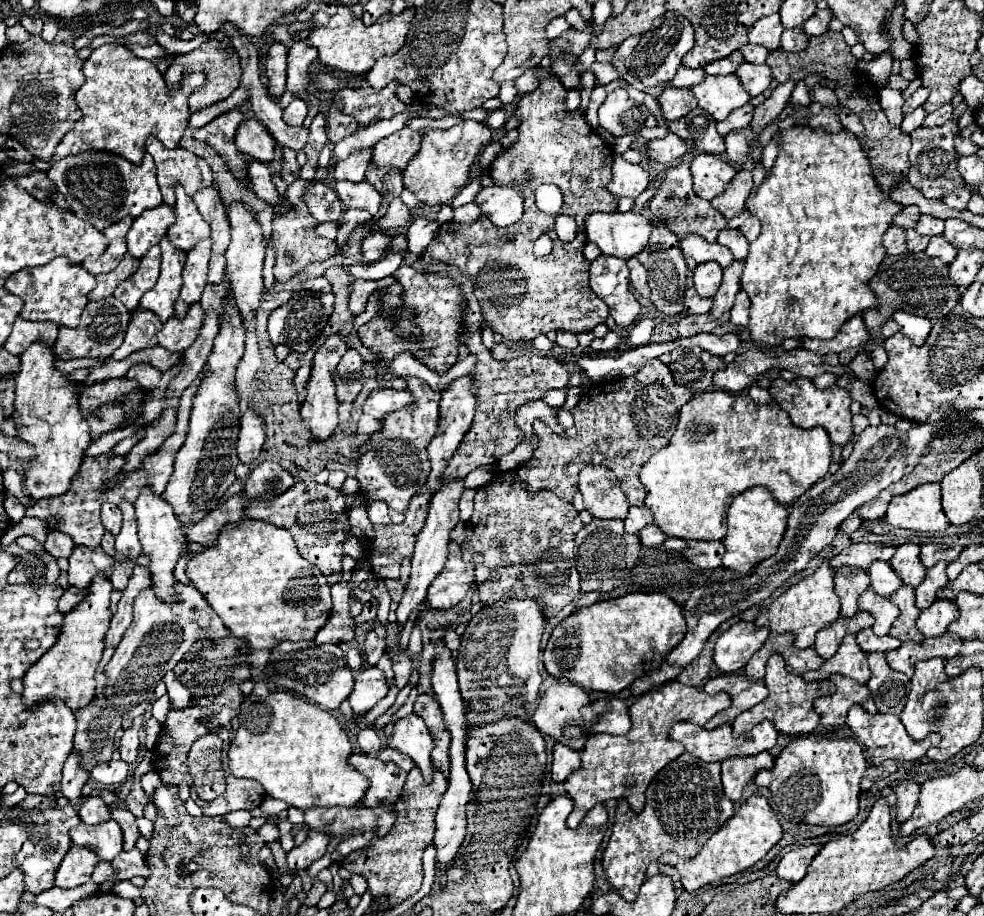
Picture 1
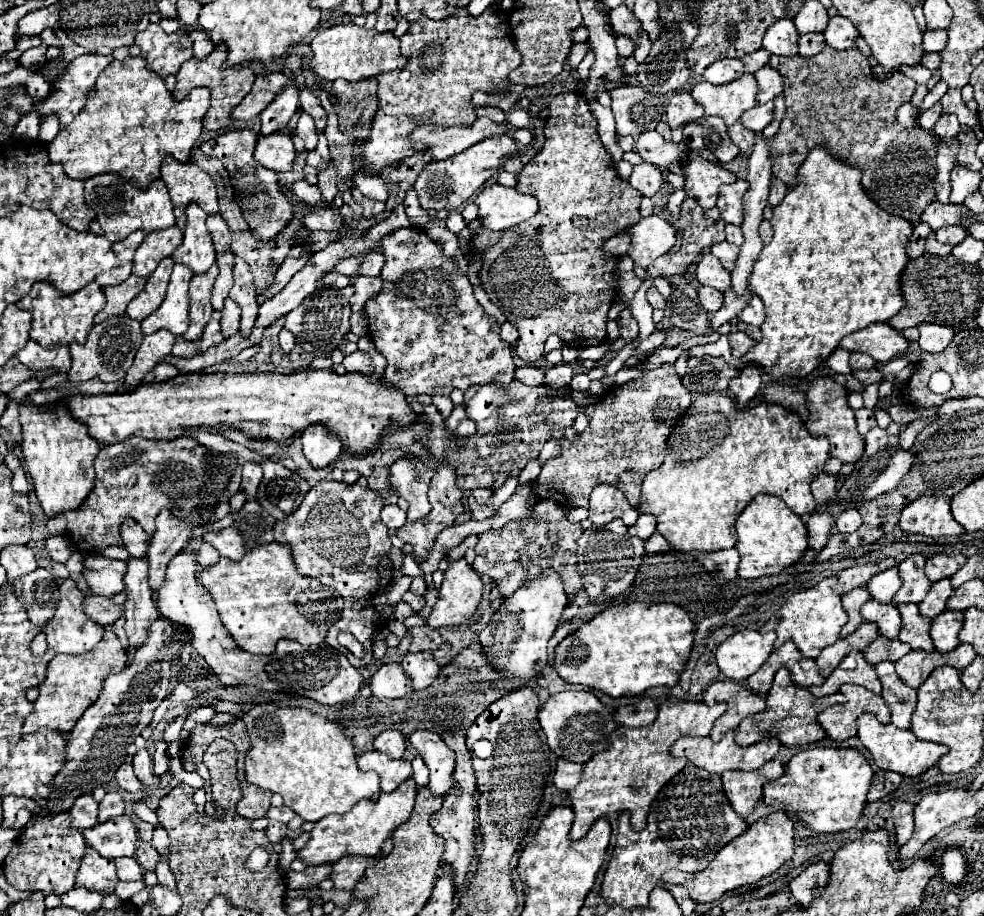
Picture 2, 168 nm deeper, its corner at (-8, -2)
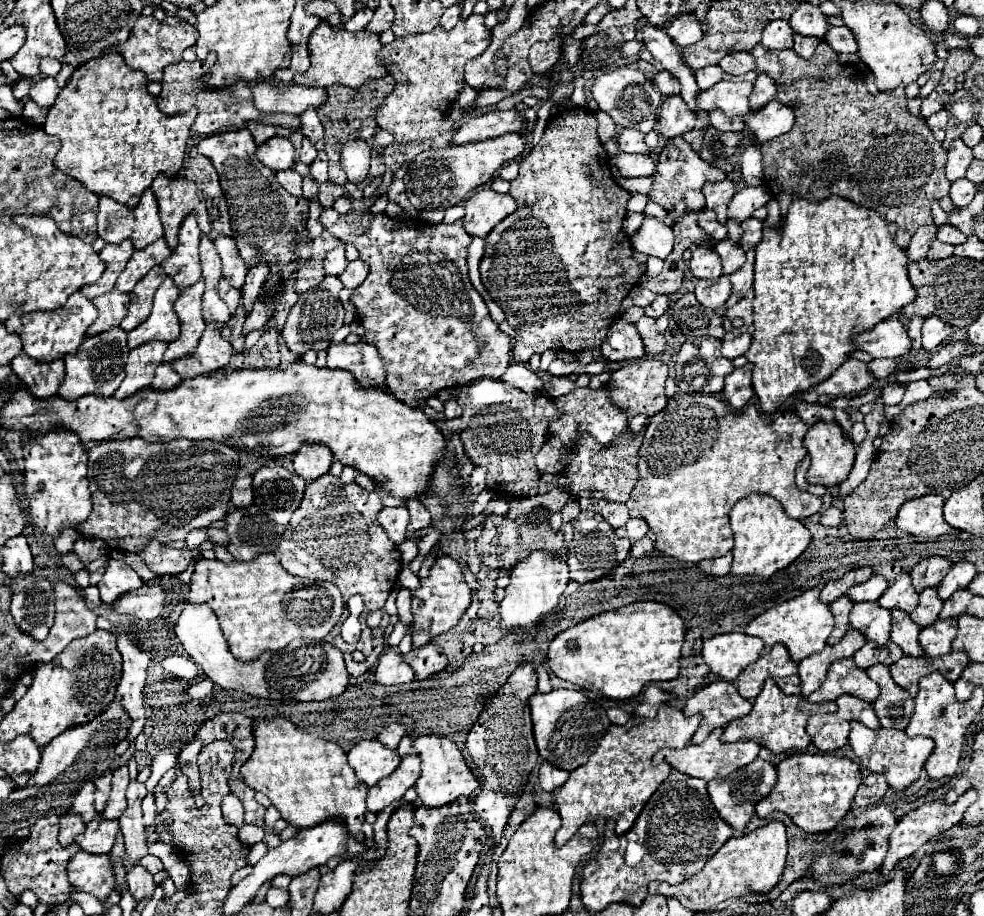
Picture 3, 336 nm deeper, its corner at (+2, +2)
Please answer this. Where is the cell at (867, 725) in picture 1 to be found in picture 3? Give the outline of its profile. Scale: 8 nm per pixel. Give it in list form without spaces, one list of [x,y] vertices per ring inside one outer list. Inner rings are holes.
[[[853,721],[849,733],[849,745],[853,747],[855,755],[861,759],[863,767],[873,773],[883,773],[887,777],[889,787],[895,791],[909,787],[919,777],[923,763],[927,761],[927,757],[933,753],[935,747],[935,743],[929,737],[907,737],[899,729],[883,729],[883,727],[873,731],[861,725],[861,721],[859,723]]]

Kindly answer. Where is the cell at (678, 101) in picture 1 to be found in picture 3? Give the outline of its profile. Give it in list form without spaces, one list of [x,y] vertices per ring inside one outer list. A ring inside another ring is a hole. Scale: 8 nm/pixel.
[[[679,95],[667,97],[659,113],[659,135],[665,139],[679,137],[691,131],[695,125],[695,113],[681,101]]]

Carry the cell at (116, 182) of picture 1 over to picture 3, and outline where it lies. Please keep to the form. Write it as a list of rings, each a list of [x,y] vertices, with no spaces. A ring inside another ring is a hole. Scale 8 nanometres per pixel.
[[[147,189],[135,209],[129,209],[111,197],[101,195],[99,197],[99,213],[97,213],[97,233],[101,239],[105,239],[105,243],[121,243],[123,239],[131,239],[135,249],[143,249],[149,243],[153,243],[155,239],[163,237],[163,225],[159,219],[157,199],[153,197],[153,191]]]

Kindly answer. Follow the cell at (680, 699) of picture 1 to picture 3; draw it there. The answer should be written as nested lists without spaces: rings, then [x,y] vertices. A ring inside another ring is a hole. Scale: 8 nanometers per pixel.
[[[665,703],[661,705],[655,719],[631,717],[625,725],[611,725],[589,761],[571,771],[569,779],[555,791],[555,807],[561,815],[561,827],[555,835],[555,845],[563,847],[583,823],[589,823],[597,817],[615,819],[619,835],[629,831],[649,795],[653,795],[671,773],[669,765],[653,765],[651,757],[661,747],[687,745],[699,727],[699,721],[701,713],[685,717],[683,711]]]

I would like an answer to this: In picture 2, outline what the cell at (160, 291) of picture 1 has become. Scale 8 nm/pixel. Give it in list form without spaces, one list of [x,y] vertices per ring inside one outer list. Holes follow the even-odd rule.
[[[175,265],[173,275],[169,281],[167,297],[161,307],[141,323],[143,335],[151,335],[159,329],[167,329],[173,335],[185,335],[189,329],[189,303],[187,303],[187,289],[191,281],[191,271],[185,265]]]

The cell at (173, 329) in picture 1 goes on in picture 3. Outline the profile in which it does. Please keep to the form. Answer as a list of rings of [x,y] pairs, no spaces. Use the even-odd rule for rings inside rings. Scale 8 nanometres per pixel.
[[[207,323],[197,351],[191,353],[189,357],[171,361],[173,369],[181,375],[181,377],[195,377],[195,375],[203,375],[203,373],[213,373],[221,367],[225,367],[229,363],[233,355],[233,347],[227,339],[221,337],[221,327]]]

